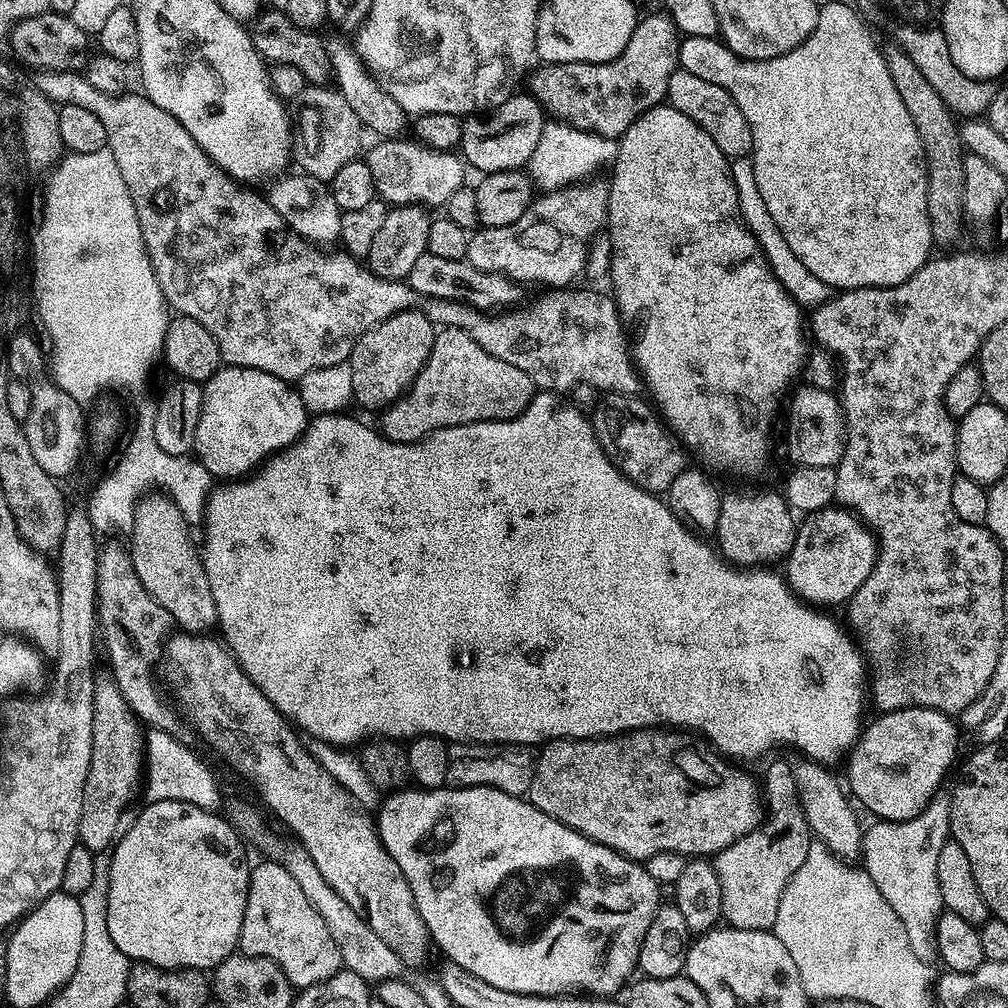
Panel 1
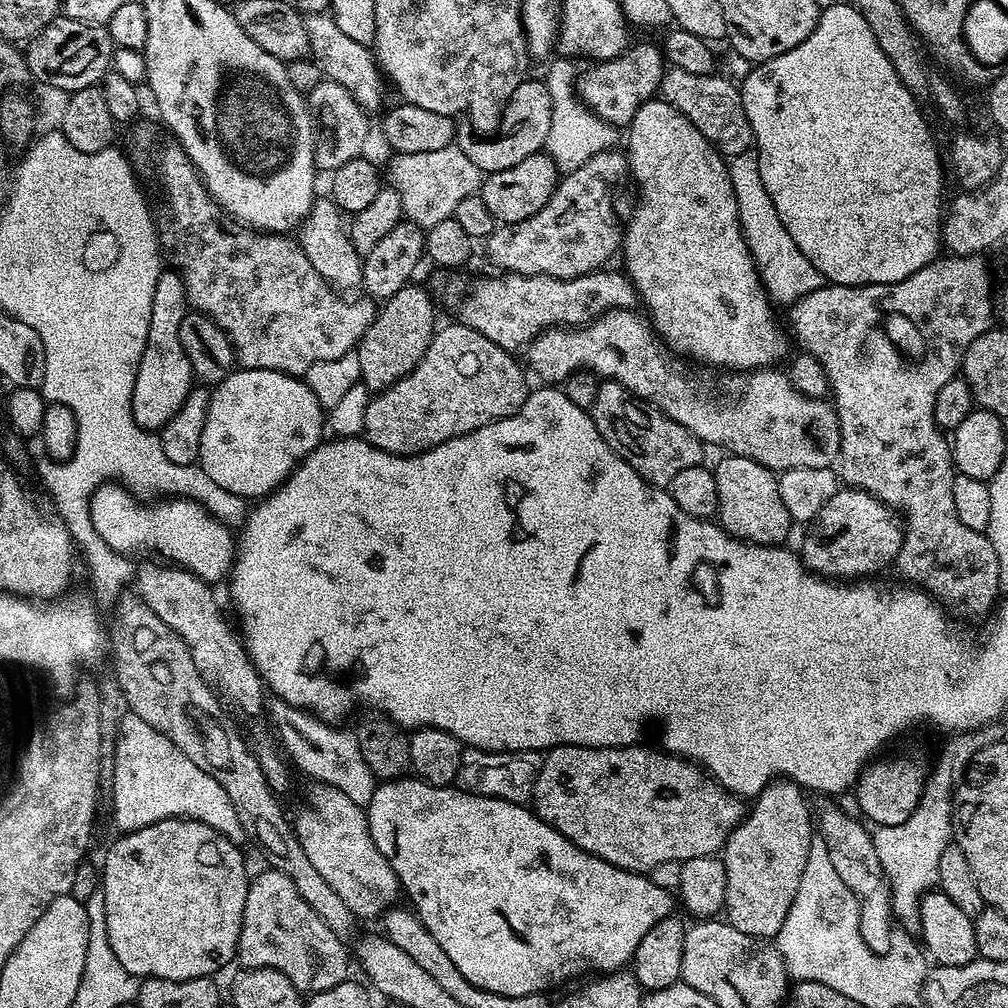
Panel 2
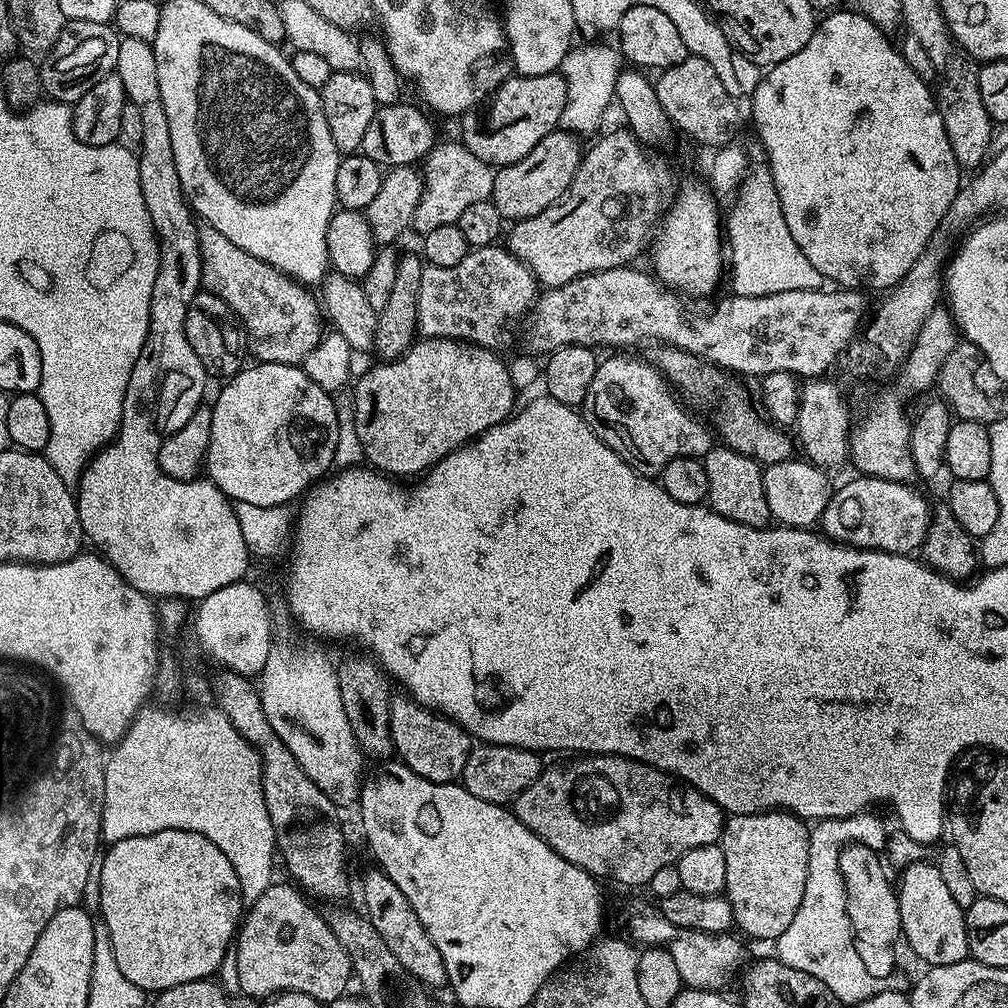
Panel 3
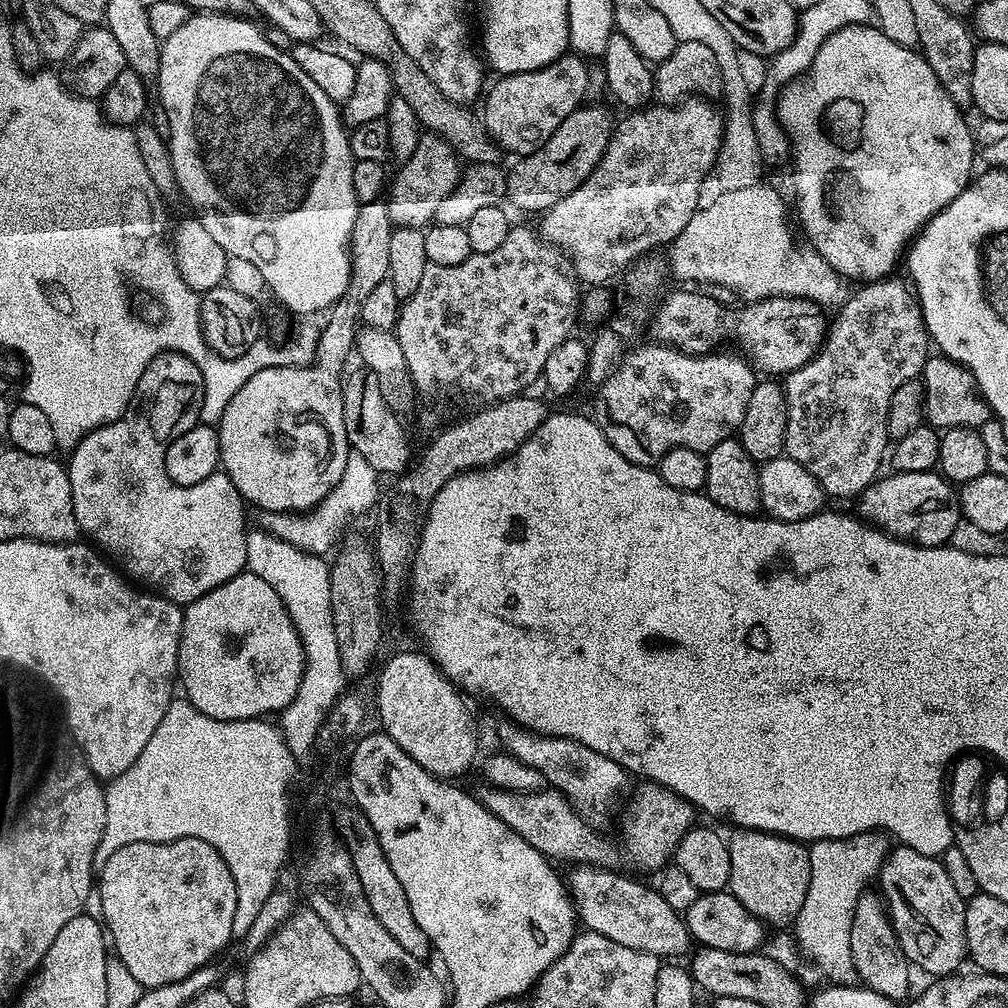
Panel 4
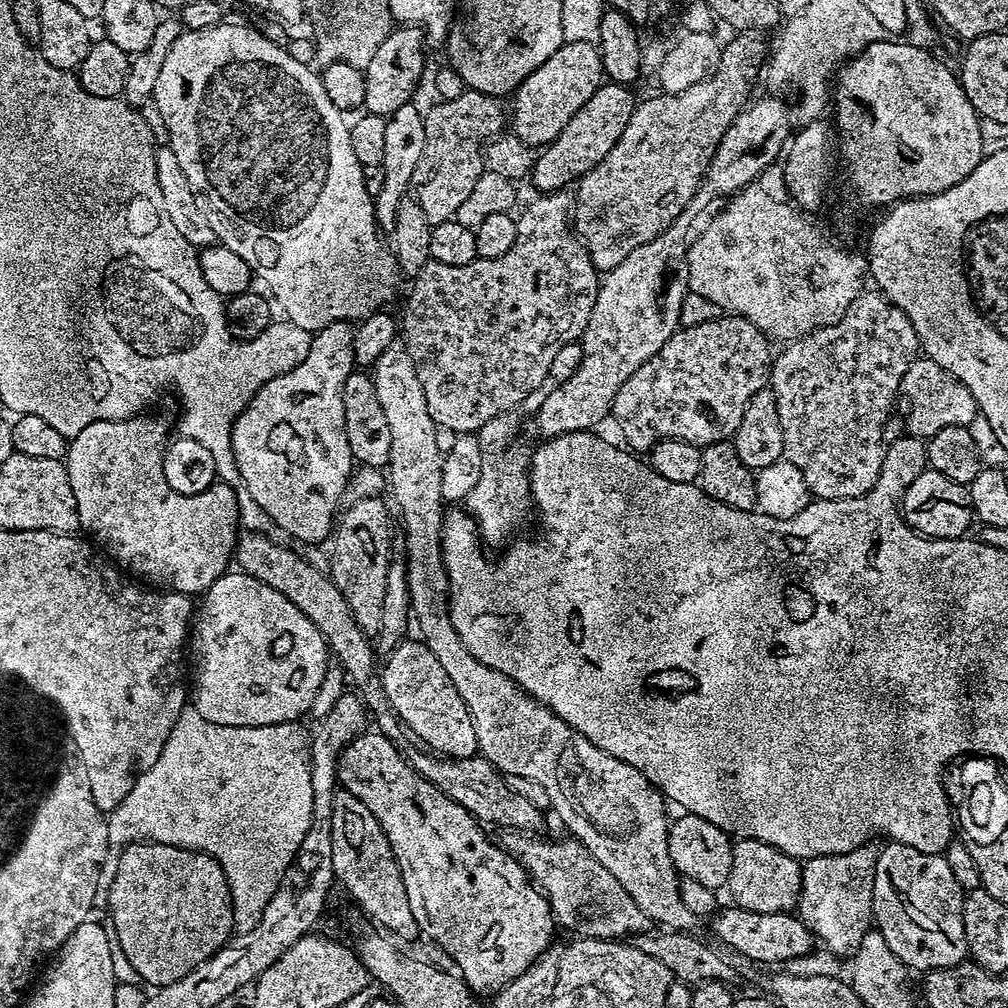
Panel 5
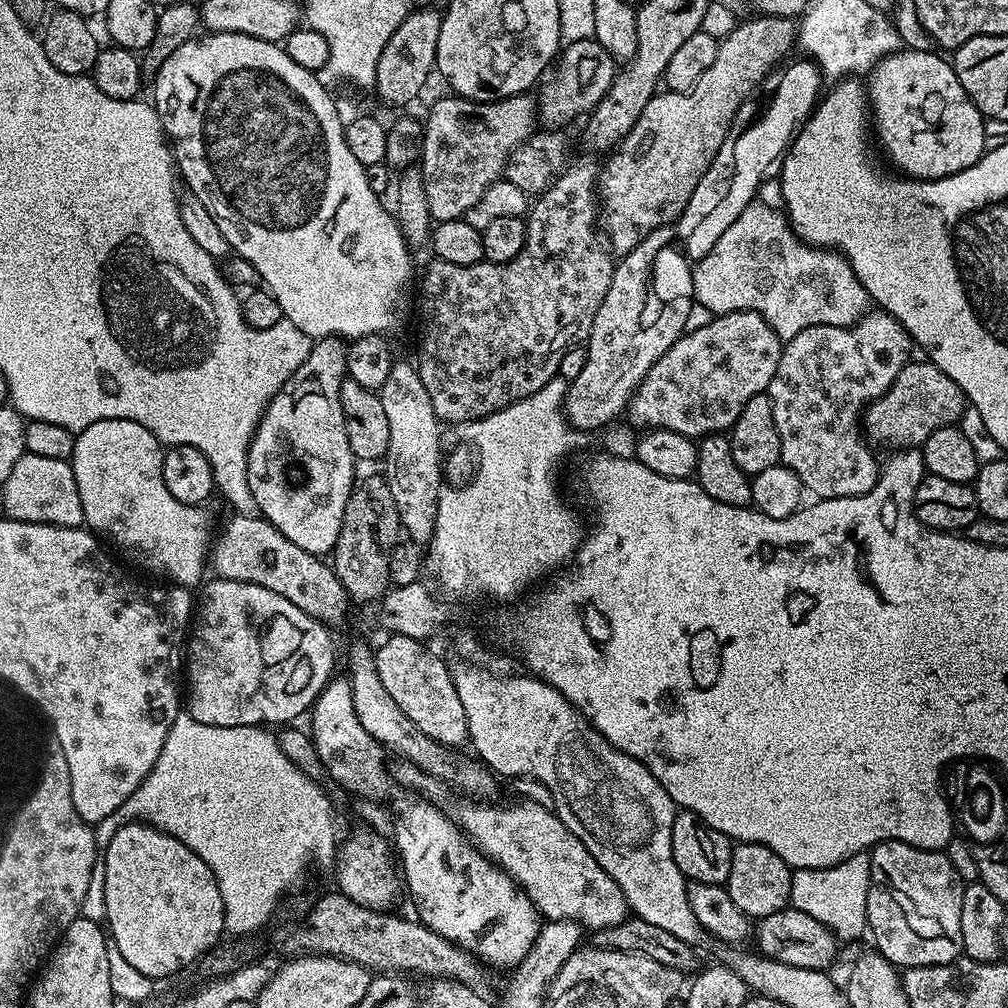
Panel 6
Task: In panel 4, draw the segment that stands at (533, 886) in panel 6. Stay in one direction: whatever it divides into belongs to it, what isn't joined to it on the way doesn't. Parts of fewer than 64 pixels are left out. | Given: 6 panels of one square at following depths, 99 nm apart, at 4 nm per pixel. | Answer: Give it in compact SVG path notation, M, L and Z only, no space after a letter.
M576 866L571 870L566 876L566 887L579 923L587 931L602 934L610 942L618 942L618 946L630 946L630 950L642 950L661 958L680 958L676 956L689 951L688 944L693 939L681 913L675 912L655 888L639 884L620 872L611 872L608 866Z

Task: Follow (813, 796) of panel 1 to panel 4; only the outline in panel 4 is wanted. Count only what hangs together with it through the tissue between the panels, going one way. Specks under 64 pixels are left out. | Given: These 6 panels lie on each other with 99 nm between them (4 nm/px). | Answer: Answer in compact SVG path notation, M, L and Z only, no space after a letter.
M861 895L860 901L856 903L856 913L850 928L850 950L856 975L863 987L897 1002L903 1002L904 999L907 1001L909 962L896 943L896 931L892 929L892 922L888 919L881 897L868 895Z

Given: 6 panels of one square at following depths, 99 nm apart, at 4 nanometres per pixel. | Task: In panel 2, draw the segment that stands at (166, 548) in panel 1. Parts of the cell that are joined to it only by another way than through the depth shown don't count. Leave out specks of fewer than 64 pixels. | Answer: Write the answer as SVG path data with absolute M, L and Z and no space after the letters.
M144 564L141 568L139 565L135 569L135 595L146 602L146 606L150 606L150 610L154 610L154 614L158 614L158 618L162 618L162 622L166 622L166 626L170 626L170 630L174 630L174 634L182 638L182 642L186 642L190 658L194 658L194 666L198 666L202 678L227 703L229 700L244 716L263 713L266 708L266 685L252 665L248 650L237 633L228 629L228 624L212 597L213 589L187 568L156 564Z

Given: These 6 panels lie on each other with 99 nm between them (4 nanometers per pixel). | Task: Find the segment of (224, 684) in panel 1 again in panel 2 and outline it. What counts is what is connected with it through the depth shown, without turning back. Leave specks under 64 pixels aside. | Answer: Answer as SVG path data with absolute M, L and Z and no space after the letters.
M319 782L311 786L308 808L302 809L296 820L294 816L294 831L306 858L310 858L310 866L326 878L334 894L352 908L355 916L379 917L399 901L396 899L402 896L402 889L390 862L386 862L382 850L374 846L367 811L361 805L350 802L350 798L334 786Z

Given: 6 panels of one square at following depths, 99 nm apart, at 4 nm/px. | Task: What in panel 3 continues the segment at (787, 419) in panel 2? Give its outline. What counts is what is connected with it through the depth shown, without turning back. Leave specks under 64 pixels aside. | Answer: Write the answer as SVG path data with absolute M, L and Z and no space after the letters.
M660 346L655 350L657 351L656 357L654 357L656 369L664 375L669 385L685 401L693 400L694 403L700 404L704 400L704 388L706 391L712 392L712 408L716 411L714 428L718 433L719 439L721 436L724 439L721 441L727 447L760 461L761 465L764 466L793 459L793 437L791 435L788 437L784 433L787 431L783 427L777 426L771 420L765 418L761 409L754 403L754 400L754 405L752 405L752 400L748 397L747 390L739 384L739 382L741 383L739 379L725 374L715 364L709 364L707 360L702 360L700 357L690 354L681 348Z

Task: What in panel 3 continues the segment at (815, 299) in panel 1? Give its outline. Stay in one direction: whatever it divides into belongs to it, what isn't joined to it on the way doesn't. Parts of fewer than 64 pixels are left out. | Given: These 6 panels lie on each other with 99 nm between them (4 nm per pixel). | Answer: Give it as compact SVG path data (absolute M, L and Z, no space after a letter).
M767 163L749 167L735 195L732 212L726 218L726 242L732 256L732 289L742 297L764 297L783 291L823 289L826 281L802 253L782 212L773 174Z

